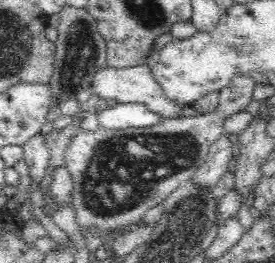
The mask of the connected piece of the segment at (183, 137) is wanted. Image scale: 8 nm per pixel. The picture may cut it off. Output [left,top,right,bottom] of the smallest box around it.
[64,74,255,234]

